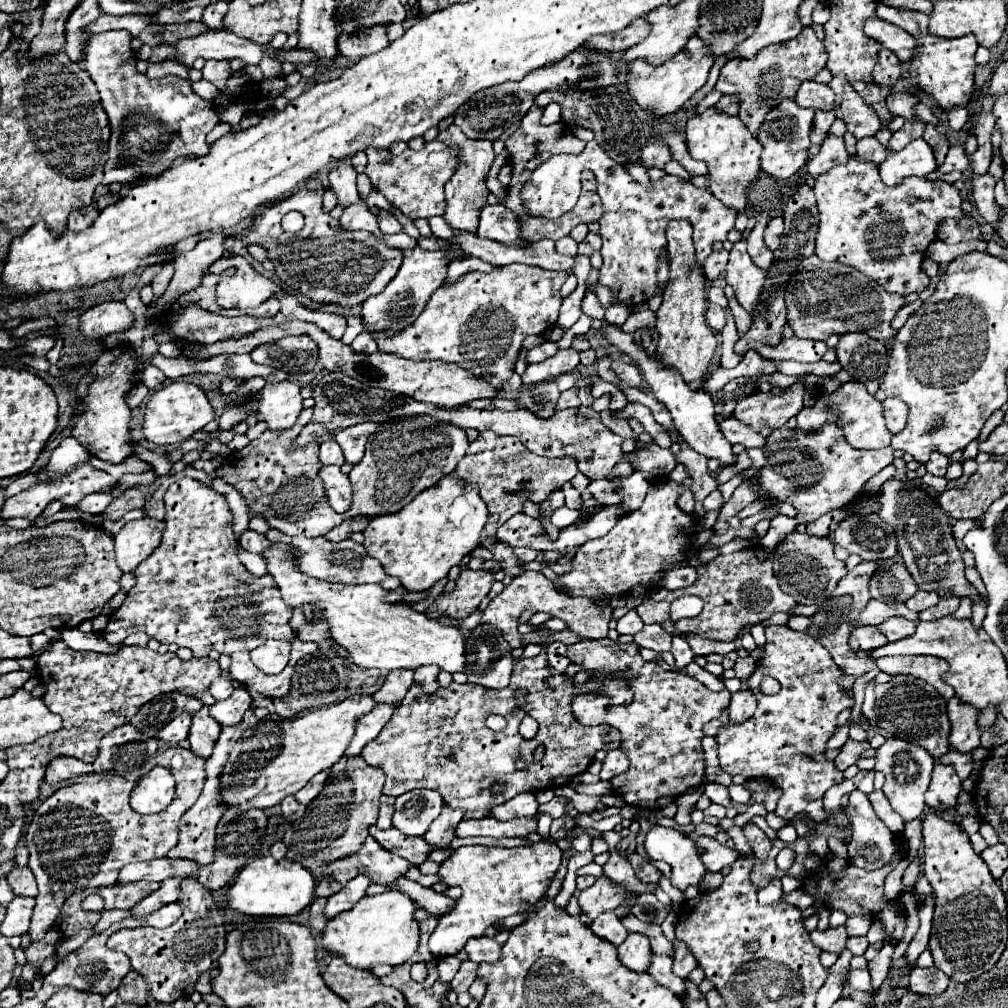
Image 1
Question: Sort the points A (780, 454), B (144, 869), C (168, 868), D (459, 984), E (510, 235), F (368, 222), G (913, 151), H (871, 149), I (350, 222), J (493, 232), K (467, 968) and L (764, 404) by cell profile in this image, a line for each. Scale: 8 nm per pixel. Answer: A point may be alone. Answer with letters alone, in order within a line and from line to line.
A
B C
D K
E J
F I
G
H
L

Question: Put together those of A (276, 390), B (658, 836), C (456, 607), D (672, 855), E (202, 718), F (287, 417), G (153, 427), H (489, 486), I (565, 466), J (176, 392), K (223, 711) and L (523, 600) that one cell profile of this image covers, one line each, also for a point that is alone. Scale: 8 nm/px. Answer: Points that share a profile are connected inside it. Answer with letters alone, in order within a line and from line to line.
A F
B D
C
E
G J
H I
K
L

